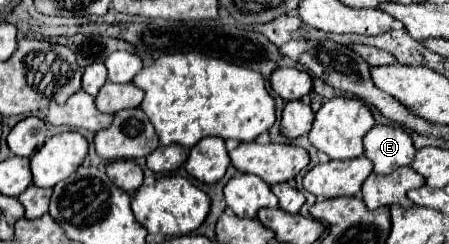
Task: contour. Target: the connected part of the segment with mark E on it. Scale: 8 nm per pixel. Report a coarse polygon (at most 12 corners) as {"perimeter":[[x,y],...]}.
{"perimeter":[[376,124],[364,154],[376,174],[408,166],[416,154],[400,126]]}

